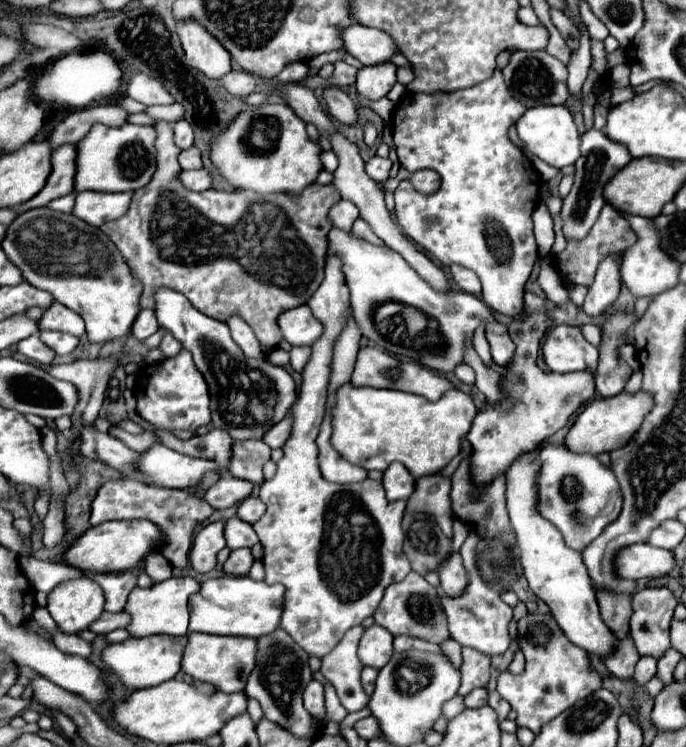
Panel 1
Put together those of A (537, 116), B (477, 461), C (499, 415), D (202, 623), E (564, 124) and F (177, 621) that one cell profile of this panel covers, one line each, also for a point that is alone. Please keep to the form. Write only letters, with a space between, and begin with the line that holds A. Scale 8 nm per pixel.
A E
B C
D
F

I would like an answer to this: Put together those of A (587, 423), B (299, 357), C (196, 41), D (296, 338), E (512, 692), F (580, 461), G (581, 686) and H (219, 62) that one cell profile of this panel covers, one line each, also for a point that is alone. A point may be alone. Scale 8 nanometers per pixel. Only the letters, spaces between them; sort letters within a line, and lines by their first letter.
A
B
C H
D
E G
F

